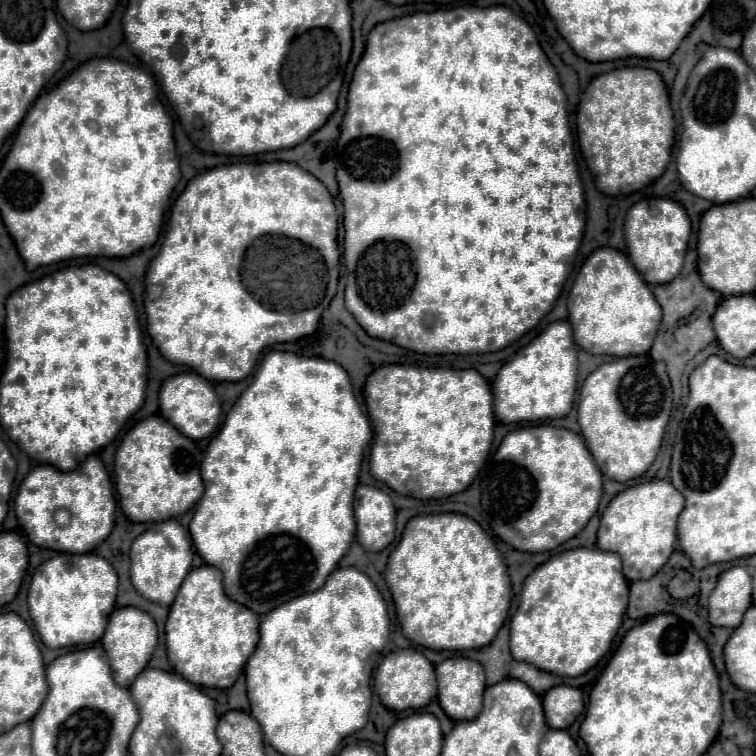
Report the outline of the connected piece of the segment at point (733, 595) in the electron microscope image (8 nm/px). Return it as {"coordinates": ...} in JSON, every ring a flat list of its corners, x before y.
{"coordinates":[[743,567,721,573,709,597,709,621,717,627,735,629,751,605,751,575]]}

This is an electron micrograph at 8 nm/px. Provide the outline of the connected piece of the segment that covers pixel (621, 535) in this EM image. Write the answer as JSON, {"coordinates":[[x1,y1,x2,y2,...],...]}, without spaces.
{"coordinates":[[653,479,647,483,633,485,621,493,617,493,611,499,611,503,607,505,607,509,601,517,599,531,597,531,597,547,603,551,613,551,613,553,621,555,623,573,629,581,651,579,665,565,665,561,671,557,671,553,675,549,677,517,683,507,685,507,685,497,681,497,681,493,677,493,677,489,673,489,671,481,667,481,667,479]]}

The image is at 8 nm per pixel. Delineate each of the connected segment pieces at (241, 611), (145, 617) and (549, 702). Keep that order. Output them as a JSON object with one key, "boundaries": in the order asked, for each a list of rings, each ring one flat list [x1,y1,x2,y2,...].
{"boundaries":[[[203,565,185,577,165,625,167,657,187,681,227,689,243,671,259,641,259,615,231,601,223,591,223,573]],[[117,607,109,619,101,645,109,657,109,665,113,669,115,683,129,689,129,685,135,681,137,673,141,673,141,669,147,667,147,663,157,647,157,625,149,613,145,613,137,607]],[[557,685,543,695,543,709,547,725,551,729,567,729,583,711,581,689,569,685]]]}

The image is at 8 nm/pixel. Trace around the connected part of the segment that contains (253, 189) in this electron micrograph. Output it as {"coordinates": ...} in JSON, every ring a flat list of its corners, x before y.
{"coordinates":[[289,162,223,165,191,179,173,205,165,241,146,277,147,331,161,355,175,365,189,365,209,381,241,381,269,339,273,345,313,335,325,311,329,283,331,299,337,291,337,227,327,187]]}

